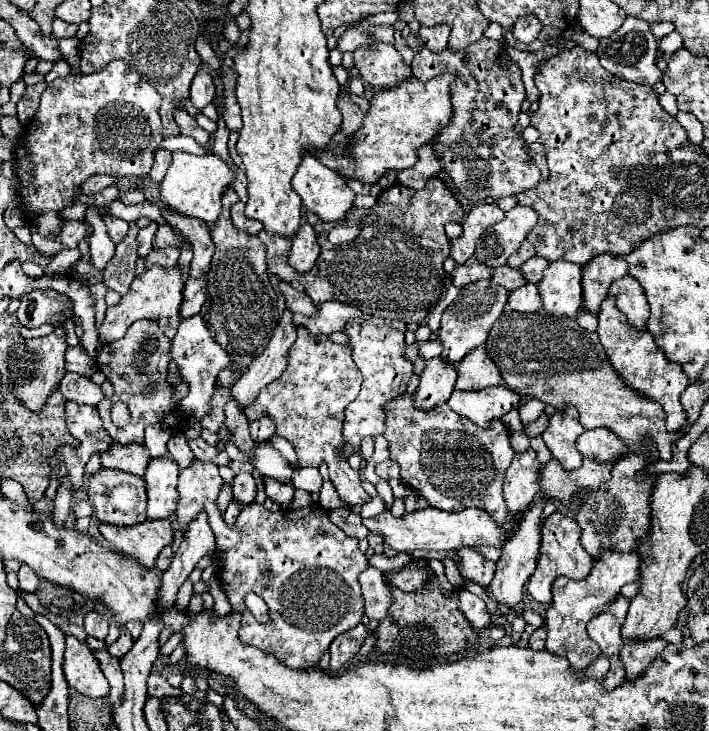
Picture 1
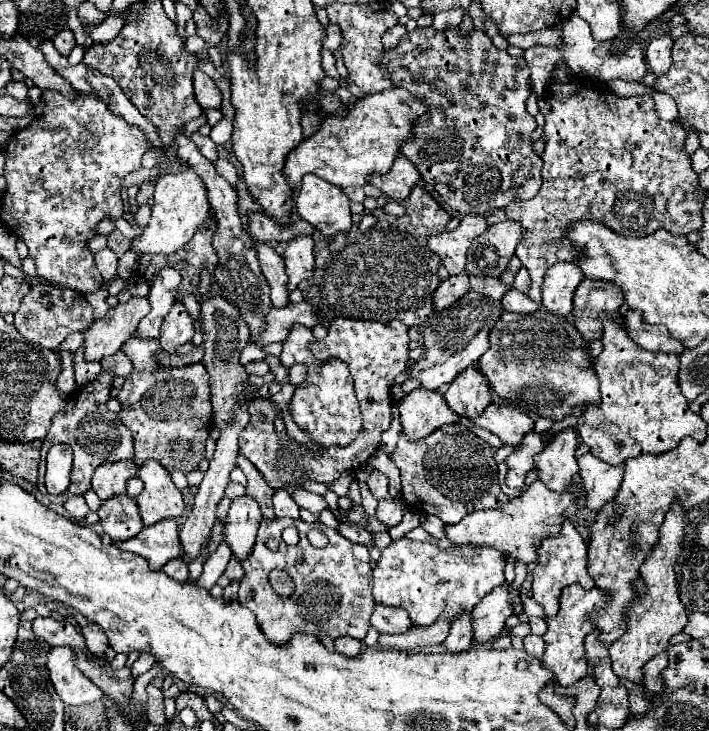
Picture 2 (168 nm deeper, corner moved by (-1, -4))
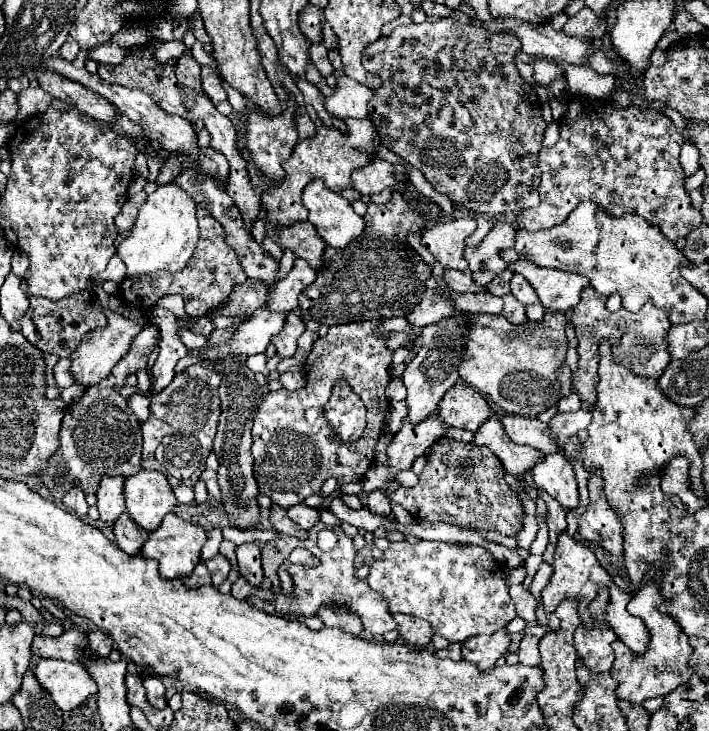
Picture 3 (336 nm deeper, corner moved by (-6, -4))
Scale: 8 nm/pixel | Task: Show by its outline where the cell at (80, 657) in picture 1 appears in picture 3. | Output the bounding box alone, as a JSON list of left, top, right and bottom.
[35,659,97,709]

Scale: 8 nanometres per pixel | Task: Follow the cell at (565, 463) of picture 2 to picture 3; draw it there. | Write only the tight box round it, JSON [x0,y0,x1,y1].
[531,451,579,509]

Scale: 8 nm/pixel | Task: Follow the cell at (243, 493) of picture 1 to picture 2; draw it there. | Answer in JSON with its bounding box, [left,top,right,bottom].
[224,495,262,561]

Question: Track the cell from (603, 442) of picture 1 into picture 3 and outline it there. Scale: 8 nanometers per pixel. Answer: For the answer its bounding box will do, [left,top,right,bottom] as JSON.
[579,475,623,555]

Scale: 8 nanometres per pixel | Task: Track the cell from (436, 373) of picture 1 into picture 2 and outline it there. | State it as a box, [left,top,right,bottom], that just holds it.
[398,389,460,441]

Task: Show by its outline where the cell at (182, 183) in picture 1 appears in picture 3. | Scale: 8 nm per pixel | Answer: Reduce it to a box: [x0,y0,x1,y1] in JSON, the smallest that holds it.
[117,183,199,277]

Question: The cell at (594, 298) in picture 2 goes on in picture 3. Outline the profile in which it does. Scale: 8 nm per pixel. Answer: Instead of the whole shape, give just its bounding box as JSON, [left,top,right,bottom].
[571,287,671,405]

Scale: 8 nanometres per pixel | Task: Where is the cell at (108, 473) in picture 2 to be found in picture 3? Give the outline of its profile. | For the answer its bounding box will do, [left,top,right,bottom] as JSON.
[97,477,125,525]

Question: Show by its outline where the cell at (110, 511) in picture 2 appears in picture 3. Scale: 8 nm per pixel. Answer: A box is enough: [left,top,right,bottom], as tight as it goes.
[113,513,147,555]

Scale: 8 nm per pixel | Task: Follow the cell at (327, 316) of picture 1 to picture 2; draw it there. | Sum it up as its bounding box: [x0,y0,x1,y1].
[250,301,328,347]

